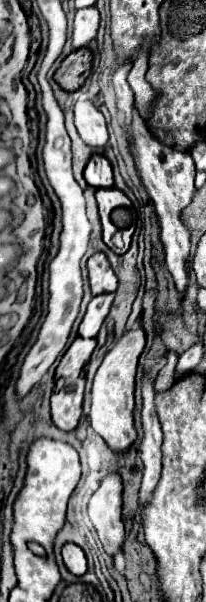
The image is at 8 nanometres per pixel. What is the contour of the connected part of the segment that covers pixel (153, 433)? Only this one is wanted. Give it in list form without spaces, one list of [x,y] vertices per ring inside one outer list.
[[[149,374],[143,376],[143,412],[141,412],[141,420],[143,420],[143,442],[141,442],[141,458],[145,464],[143,470],[143,482],[141,482],[141,490],[139,490],[139,502],[147,504],[151,500],[151,494],[159,482],[161,476],[161,442],[163,442],[163,432],[161,432],[161,424],[157,418],[157,410],[155,410],[155,390],[153,390],[153,380],[149,378]]]

